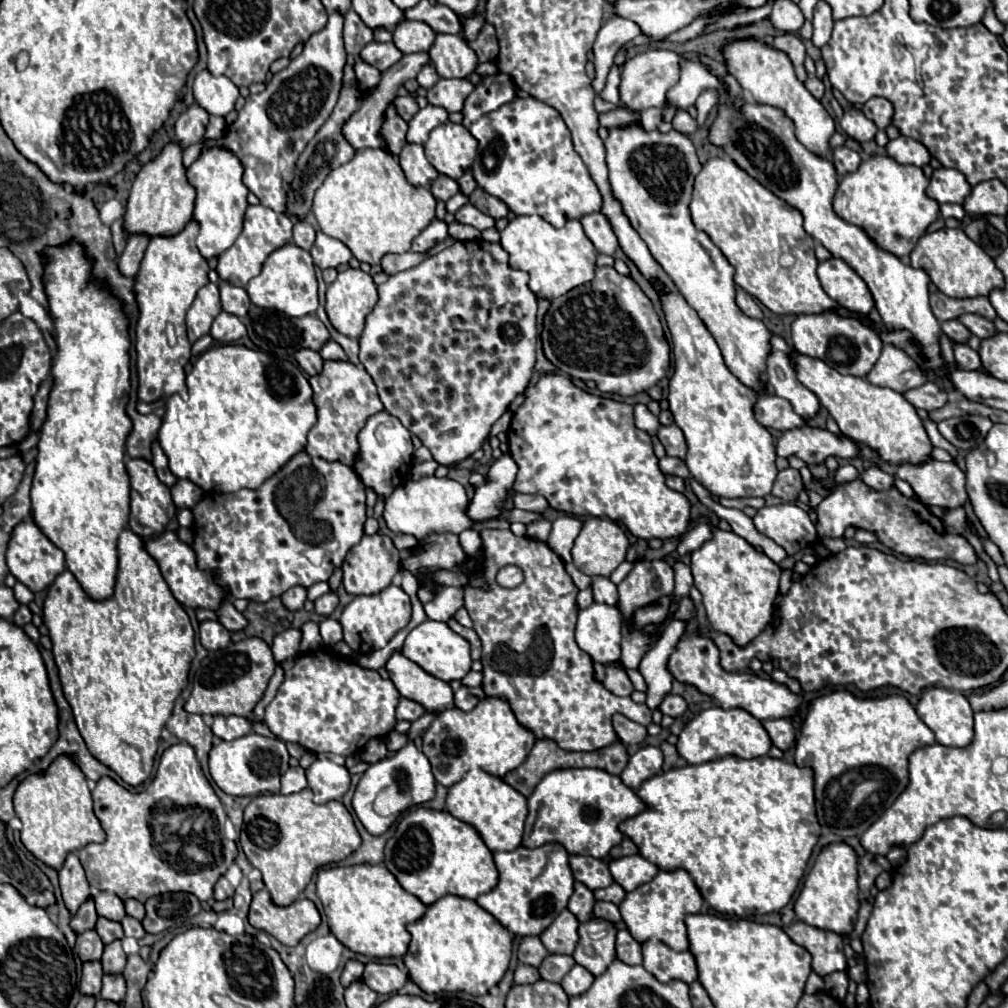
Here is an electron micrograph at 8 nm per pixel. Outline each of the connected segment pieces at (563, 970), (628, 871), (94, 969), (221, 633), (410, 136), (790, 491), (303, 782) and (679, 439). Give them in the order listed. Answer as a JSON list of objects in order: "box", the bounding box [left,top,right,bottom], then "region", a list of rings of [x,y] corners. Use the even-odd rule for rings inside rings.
[{"box":[539,954,575,982],"region":[[[549,954],[543,964],[539,966],[539,974],[543,980],[549,982],[561,982],[561,978],[575,966],[573,956],[561,956],[561,954]]]},{"box":[609,854,659,892],"region":[[[639,854],[609,862],[609,870],[611,870],[613,880],[619,886],[623,886],[623,890],[627,890],[627,892],[639,888],[641,884],[651,882],[651,878],[655,878],[655,874],[659,872],[659,868],[655,864],[647,862]]]},{"box":[79,962,103,998],"region":[[[85,962],[85,964],[83,964],[83,976],[81,976],[81,984],[79,984],[81,994],[99,998],[99,990],[101,990],[101,978],[103,978],[103,968],[101,968],[101,962]]]},{"box":[199,620,229,650],"region":[[[205,620],[199,624],[199,640],[207,650],[219,650],[227,646],[229,638],[229,630],[225,626],[219,626],[217,620]]]},{"box":[407,106,449,144],"region":[[[427,106],[419,110],[411,120],[409,120],[409,130],[407,130],[407,142],[411,144],[423,144],[429,138],[429,132],[439,126],[449,122],[449,112],[439,108],[439,106]]]},{"box":[771,468,805,502],"region":[[[785,468],[777,474],[777,480],[775,480],[771,494],[785,500],[785,502],[793,502],[801,490],[805,490],[805,486],[801,482],[799,472],[793,468]]]},{"box":[281,766,307,794],"region":[[[293,766],[281,776],[281,794],[295,794],[303,788],[307,788],[307,778],[301,766]]]},{"box":[657,423,687,458],"region":[[[675,423],[670,426],[661,425],[657,436],[659,436],[659,440],[665,446],[665,450],[667,450],[669,456],[683,458],[683,454],[687,454],[687,444],[684,434]]]}]

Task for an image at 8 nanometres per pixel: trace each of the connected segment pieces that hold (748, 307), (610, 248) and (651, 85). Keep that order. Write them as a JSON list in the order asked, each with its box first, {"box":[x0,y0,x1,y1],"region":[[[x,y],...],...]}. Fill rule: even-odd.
[{"box":[737,290,763,320],"region":[[[737,290],[737,304],[739,304],[739,308],[747,314],[747,316],[751,316],[751,318],[757,318],[757,320],[761,320],[763,318],[763,312],[761,312],[761,308],[757,306],[757,302],[753,300],[753,296],[749,296],[745,290]]]},{"box":[581,212,617,256],"region":[[[599,212],[587,214],[587,216],[581,218],[581,224],[585,228],[587,238],[597,248],[597,252],[609,254],[609,256],[615,254],[615,250],[617,250],[617,238],[615,238],[615,234],[613,234],[611,224],[607,222],[607,218],[603,218],[603,214],[599,214]]]},{"box":[619,48,683,112],"region":[[[653,48],[627,58],[621,68],[621,84],[619,84],[621,104],[635,112],[641,112],[651,106],[663,108],[663,102],[667,100],[667,90],[679,82],[681,62],[683,58],[677,52],[663,50],[663,48]]]}]

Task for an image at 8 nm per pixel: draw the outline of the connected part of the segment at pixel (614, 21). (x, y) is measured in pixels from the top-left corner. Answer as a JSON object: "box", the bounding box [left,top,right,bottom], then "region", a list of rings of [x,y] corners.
{"box":[593,18,641,92],"region":[[[609,18],[599,34],[597,34],[597,40],[593,44],[593,54],[595,54],[595,80],[593,80],[593,86],[595,86],[595,92],[601,92],[605,88],[605,80],[607,80],[607,74],[609,74],[609,68],[613,66],[613,60],[615,60],[615,54],[617,50],[627,44],[629,40],[633,40],[641,32],[639,26],[630,20],[625,18]]]}

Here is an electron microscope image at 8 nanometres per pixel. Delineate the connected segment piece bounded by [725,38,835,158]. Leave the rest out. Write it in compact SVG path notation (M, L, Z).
M751 38L751 40L731 44L725 50L725 58L727 58L729 72L739 80L743 90L749 92L757 104L767 104L767 106L779 108L793 122L797 140L805 148L809 148L813 154L827 158L827 154L831 150L829 138L835 134L835 122L827 114L827 110L821 106L821 102L811 96L811 92L803 86L803 82L799 82L795 78L795 70L791 66L791 60L787 58L787 54Z

